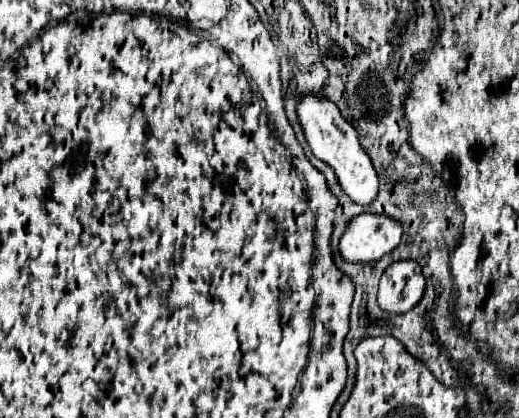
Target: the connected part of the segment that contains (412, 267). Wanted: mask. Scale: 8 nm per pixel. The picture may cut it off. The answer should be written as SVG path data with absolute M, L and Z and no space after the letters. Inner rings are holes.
M396 261L392 263L378 289L378 305L388 313L406 313L416 307L426 291L426 277L416 261Z

